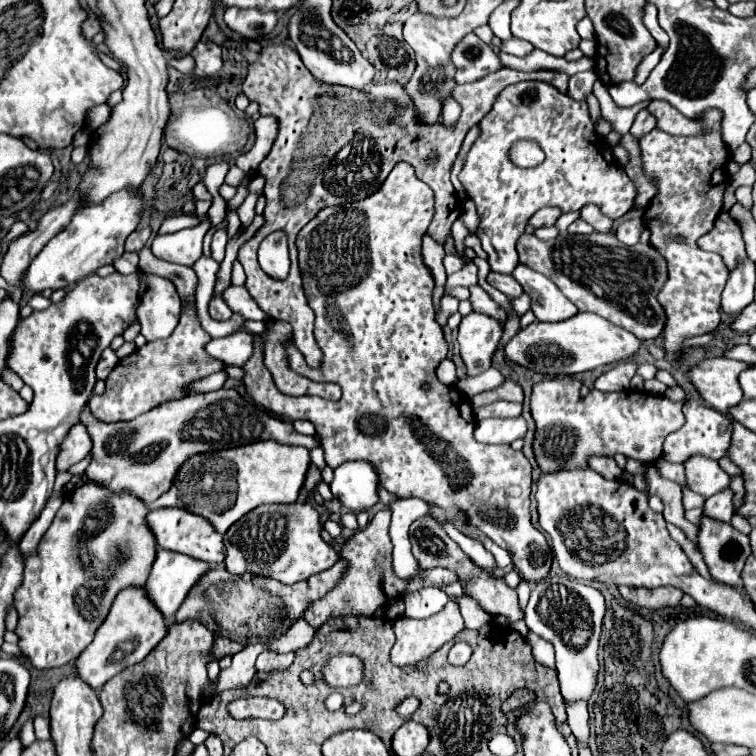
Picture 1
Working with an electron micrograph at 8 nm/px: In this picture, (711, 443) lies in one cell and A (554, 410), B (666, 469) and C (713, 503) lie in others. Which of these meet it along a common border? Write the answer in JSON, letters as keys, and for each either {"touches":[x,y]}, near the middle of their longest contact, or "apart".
{"A":{"touches":[673,431]},"B":{"touches":[672,462]},"C":"apart"}

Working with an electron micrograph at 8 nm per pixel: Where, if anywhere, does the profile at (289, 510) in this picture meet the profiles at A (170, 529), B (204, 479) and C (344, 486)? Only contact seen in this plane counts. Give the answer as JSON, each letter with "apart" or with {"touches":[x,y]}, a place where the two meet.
{"A":{"touches":[223,549]},"B":{"touches":[254,508]},"C":"apart"}

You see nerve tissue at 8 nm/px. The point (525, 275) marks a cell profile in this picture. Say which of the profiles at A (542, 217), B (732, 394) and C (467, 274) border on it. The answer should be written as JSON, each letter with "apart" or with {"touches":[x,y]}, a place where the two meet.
{"A":"apart","B":"apart","C":"apart"}

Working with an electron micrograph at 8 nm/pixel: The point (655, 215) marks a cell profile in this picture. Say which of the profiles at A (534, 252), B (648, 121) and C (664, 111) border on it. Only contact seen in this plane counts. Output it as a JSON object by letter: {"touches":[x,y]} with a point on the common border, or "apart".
{"A":{"touches":[662,286]},"B":{"touches":[648,132]},"C":{"touches":[684,135]}}

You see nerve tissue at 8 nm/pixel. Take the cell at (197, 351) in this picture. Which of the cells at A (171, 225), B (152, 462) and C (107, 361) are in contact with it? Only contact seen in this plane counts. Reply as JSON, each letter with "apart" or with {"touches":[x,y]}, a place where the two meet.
{"A":"apart","B":{"touches":[136,416]},"C":{"touches":[112,369]}}

